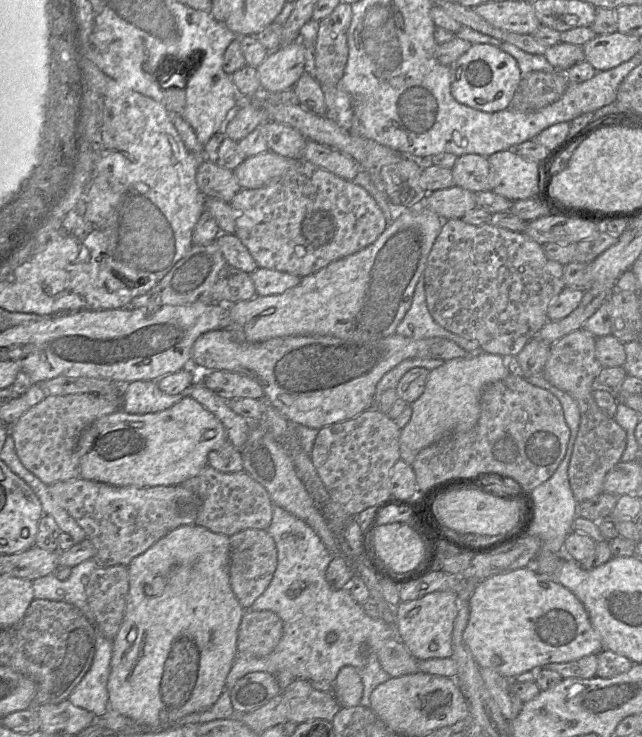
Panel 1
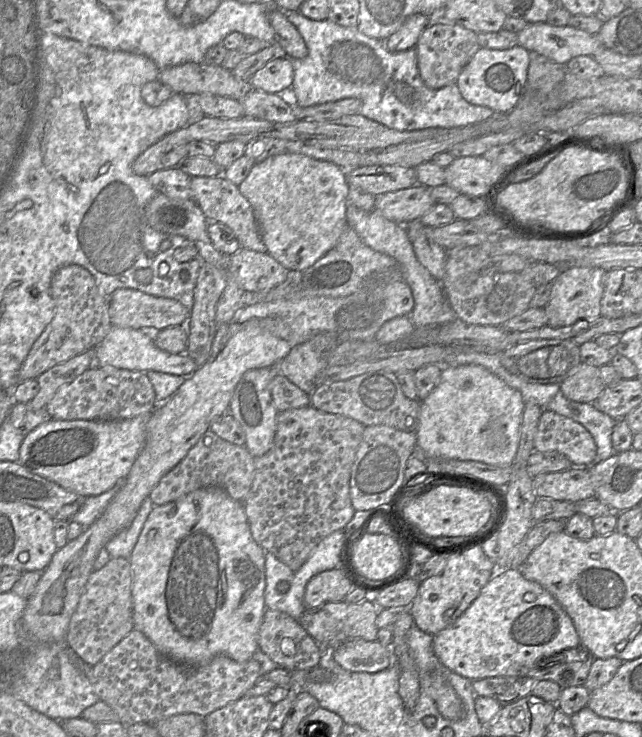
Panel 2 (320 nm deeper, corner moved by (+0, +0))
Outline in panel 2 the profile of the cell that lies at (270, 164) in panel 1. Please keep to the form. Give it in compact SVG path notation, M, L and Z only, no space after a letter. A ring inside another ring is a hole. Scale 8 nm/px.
M298 154L271 156L255 164L238 189L253 209L267 253L289 271L300 271L311 267L335 247L346 229L349 192L346 171L332 163Z

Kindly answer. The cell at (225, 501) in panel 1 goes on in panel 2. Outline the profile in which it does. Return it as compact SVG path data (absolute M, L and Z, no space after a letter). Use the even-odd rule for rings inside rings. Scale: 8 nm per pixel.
M208 429L187 455L161 478L149 498L154 506L164 505L195 490L216 486L224 489L233 499L244 503L253 483L254 471L254 457L245 445L232 444Z

